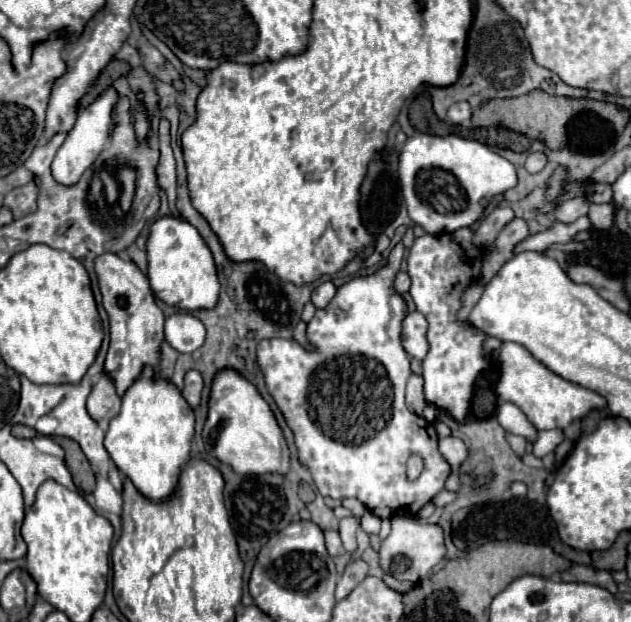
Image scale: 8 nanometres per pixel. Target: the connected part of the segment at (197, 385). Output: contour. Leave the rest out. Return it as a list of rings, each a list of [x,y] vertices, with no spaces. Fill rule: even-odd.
[[[188,371],[186,379],[184,379],[184,399],[192,405],[192,409],[198,409],[200,405],[200,395],[202,395],[202,387],[204,387],[204,381],[202,381],[202,375],[198,371]]]

